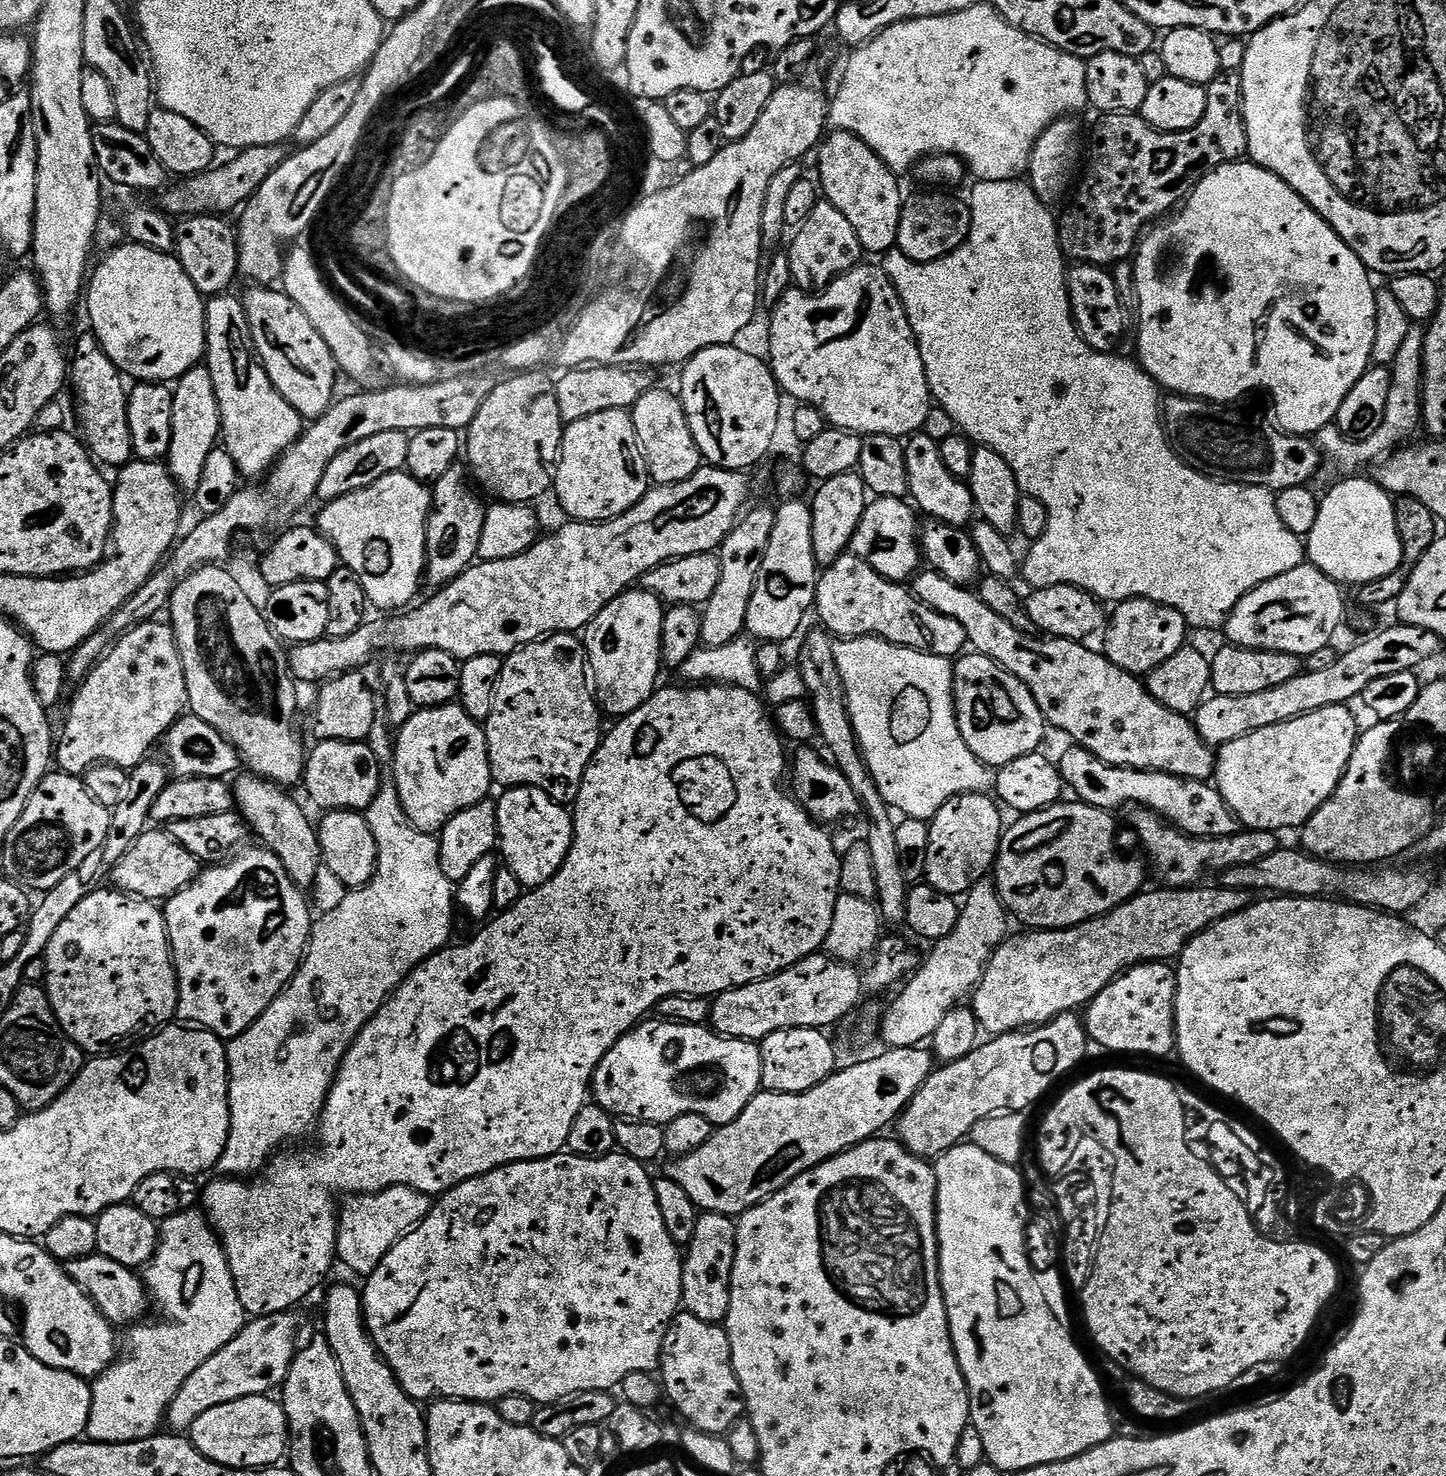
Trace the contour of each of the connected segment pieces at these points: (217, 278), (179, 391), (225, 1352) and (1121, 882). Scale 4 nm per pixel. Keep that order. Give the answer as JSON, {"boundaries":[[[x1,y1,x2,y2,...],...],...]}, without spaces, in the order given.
{"boundaries":[[[193,214,175,225,174,255,179,260,182,270,186,270,190,282,194,282,200,295,205,298,225,295,231,289,228,287,238,280,240,251,236,241,236,228,224,220,227,219,216,214]],[[197,366,175,381,172,394,174,402,174,434,170,438,170,450,166,457,166,467,172,476,172,483,181,493,194,494,202,470,206,470,206,458,210,450,218,446,222,433,220,430,220,407,214,394,214,378,210,378,207,367]],[[291,1311,257,1316,249,1319,243,1330,218,1354,206,1358,190,1378,178,1390,166,1413,166,1424,172,1430,188,1430,206,1410,214,1410,214,1406,222,1406,222,1402,234,1402,247,1396,262,1396,271,1393,271,1388,279,1389,288,1377,292,1360,298,1351,296,1335,300,1332,300,1324,292,1317]],[[1057,802,1051,808,1043,808,1041,812,1021,815,1009,828,1007,825,1003,829,1000,837,1000,850,994,865,996,892,1005,909,1032,930,1072,928,1076,924,1093,920,1095,916,1106,914,1111,908,1117,908,1145,887,1145,861,1127,860,1116,853,1113,813,1083,802,1064,803]]]}

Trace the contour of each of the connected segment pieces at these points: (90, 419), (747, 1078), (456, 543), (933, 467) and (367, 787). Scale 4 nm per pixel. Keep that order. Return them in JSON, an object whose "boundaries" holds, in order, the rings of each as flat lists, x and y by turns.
{"boundaries":[[[90,330,76,340,76,358,70,362,70,388,76,391,76,412,80,415,82,443,88,449,97,465,109,464,112,468,131,465,132,439,130,438,130,418,128,417,129,385,126,377,102,350,98,338]],[[648,1018,622,1036,604,1055,592,1076,590,1092,601,1108,625,1120,645,1120,663,1126,674,1122,674,1118,682,1118,682,1114,702,1114,702,1118,719,1126,734,1122,761,1088,759,1043,731,1040,703,1024,673,1024,670,1020]],[[460,466,446,470,446,474,442,474,442,478,438,478,431,489,433,509,428,517,426,580,436,590,443,589,444,585,461,576,467,568,473,567,477,559,478,538,482,538,486,504,472,493,473,485,466,472,464,477,463,471,465,469]],[[923,434,909,436,904,446,904,453,908,496,911,503,937,524,949,524,955,528,967,529,977,515,974,494,961,477,946,470,946,462,942,462,940,446,934,442,934,438]],[[322,740,315,745,317,748,307,753,302,777,302,788,308,791,308,796,320,807,329,812,358,812,363,813,374,802,382,783,380,759,366,742,355,740]]]}

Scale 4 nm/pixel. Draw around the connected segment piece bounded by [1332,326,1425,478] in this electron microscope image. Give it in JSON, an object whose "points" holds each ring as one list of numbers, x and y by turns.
{"points":[[1412,326,1390,365,1392,381,1390,395,1386,401,1386,418,1382,418,1382,426,1370,434,1365,440,1351,440,1339,434,1333,435,1332,452,1340,456,1340,476,1351,477,1359,468,1375,465,1381,458,1397,451,1405,442,1411,441,1416,431,1422,428,1422,389,1424,386,1424,333,1420,326]]}

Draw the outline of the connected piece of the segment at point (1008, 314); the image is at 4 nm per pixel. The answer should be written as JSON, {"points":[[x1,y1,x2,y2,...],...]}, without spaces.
{"points":[[1023,179,1007,180,1006,182,990,182,982,180,973,183,972,200,970,199,970,207,972,209,972,221,970,222,970,234,966,238,966,242,962,242,962,246,958,246,958,250,954,250,948,256,938,258,934,262,926,262,919,264,910,258,906,258,906,254,902,254,899,248,894,247,888,252,883,253,882,267,886,278,890,278,890,282,896,287,898,298,902,302,902,306,906,310,906,318,910,322,910,330,916,335,918,342,918,350,922,354,922,366,926,370,926,382,928,388,932,392,932,399,942,410,946,410,946,414,950,414,950,418,954,418,957,429,963,435,967,436,972,441,973,445,983,446,994,450,994,454,998,454,1006,462,1006,466,1010,466,1010,470,1014,470,1016,482,1020,485,1020,490,1023,495,1033,496,1038,498,1048,508,1048,525,1046,526,1046,534,1042,534,1042,538,1038,538,1029,548,1028,557,1023,557,1022,560,1022,576,1032,583,1033,589,1049,588,1050,586,1058,586,1059,584,1073,584,1076,588,1082,589,1084,592,1089,592,1101,602,1119,602,1121,600,1153,600,1159,604,1170,606,1174,610,1178,610,1184,615,1184,620,1187,622,1189,629,1196,628,1216,628,1223,629,1228,622,1228,616,1234,610,1234,606,1238,606,1238,602,1244,595,1256,588,1262,582,1266,582,1270,578,1278,578,1278,574,1286,574,1290,570,1294,570,1299,564,1305,563,1306,560,1306,544,1297,533,1286,530,1286,526,1282,522,1282,518,1278,518,1278,506,1276,505,1276,493,1263,488,1262,486,1254,486,1253,484,1237,484,1235,482,1225,482,1220,478,1213,478,1211,475,1197,472,1190,464,1185,464,1176,454,1176,449,1172,447,1172,443,1168,441,1168,434,1164,431,1164,417,1162,415,1162,389,1156,383,1154,378,1150,378,1150,374,1140,367,1135,359,1128,360,1123,355,1112,355,1110,353,1100,353,1098,350,1091,348,1087,342,1080,337,1080,332,1076,329,1076,320,1072,316,1072,307,1070,306,1070,298,1068,297,1068,272,1066,265,1066,257,1063,250,1060,248,1060,229,1058,227,1057,217,1052,217,1052,212,1045,201,1038,198,1038,194,1032,189,1031,183,1025,182]]}

